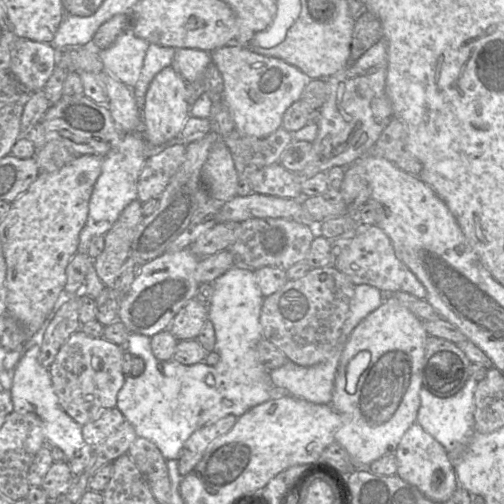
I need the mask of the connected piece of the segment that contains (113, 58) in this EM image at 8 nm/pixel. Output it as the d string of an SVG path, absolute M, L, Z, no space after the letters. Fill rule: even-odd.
M128 22L128 27L110 47L97 52L105 68L133 89L139 80L149 45L134 34Z

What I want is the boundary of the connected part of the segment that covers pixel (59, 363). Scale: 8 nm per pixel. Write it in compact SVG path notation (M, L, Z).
M80 329L61 346L48 368L61 408L77 423L85 425L108 409L117 407L118 392L125 383L122 371L124 347L105 338L93 338Z

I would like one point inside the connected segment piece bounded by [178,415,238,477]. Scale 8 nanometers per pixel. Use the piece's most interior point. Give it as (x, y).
(194, 448)

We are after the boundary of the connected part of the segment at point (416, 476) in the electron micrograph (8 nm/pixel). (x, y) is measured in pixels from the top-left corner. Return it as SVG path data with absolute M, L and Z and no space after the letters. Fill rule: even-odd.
M415 422L405 432L395 456L397 459L397 475L417 487L433 502L448 501L460 486L449 454L443 445L427 433L418 422Z

